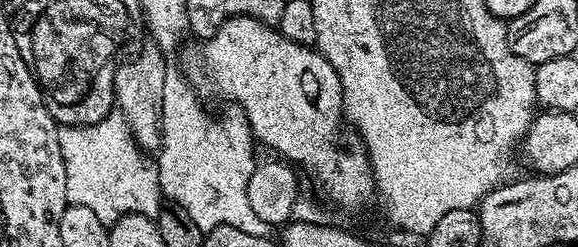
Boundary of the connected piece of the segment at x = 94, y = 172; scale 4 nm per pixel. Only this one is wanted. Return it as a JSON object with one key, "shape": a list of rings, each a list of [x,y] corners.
{"shape":[[[112,110],[103,120],[95,121],[93,124],[60,126],[58,143],[61,146],[62,159],[65,161],[68,204],[89,207],[106,225],[112,225],[128,214],[158,218],[161,203],[163,204],[158,169],[156,164],[147,164],[146,154],[133,139],[128,121],[122,112]]]}

